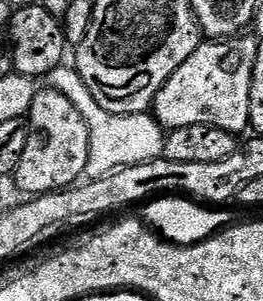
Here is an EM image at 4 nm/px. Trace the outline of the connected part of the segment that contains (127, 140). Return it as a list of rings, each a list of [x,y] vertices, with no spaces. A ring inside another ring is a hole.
[[[64,66],[53,70],[49,77],[50,83],[85,118],[85,122],[91,131],[91,157],[87,163],[86,175],[92,180],[100,180],[102,176],[107,176],[110,172],[116,172],[119,168],[128,168],[134,164],[144,164],[150,160],[158,160],[163,154],[163,141],[165,139],[165,129],[154,115],[142,112],[132,116],[114,116],[109,114],[109,110],[103,108],[102,103],[95,99],[81,74],[73,66]]]

